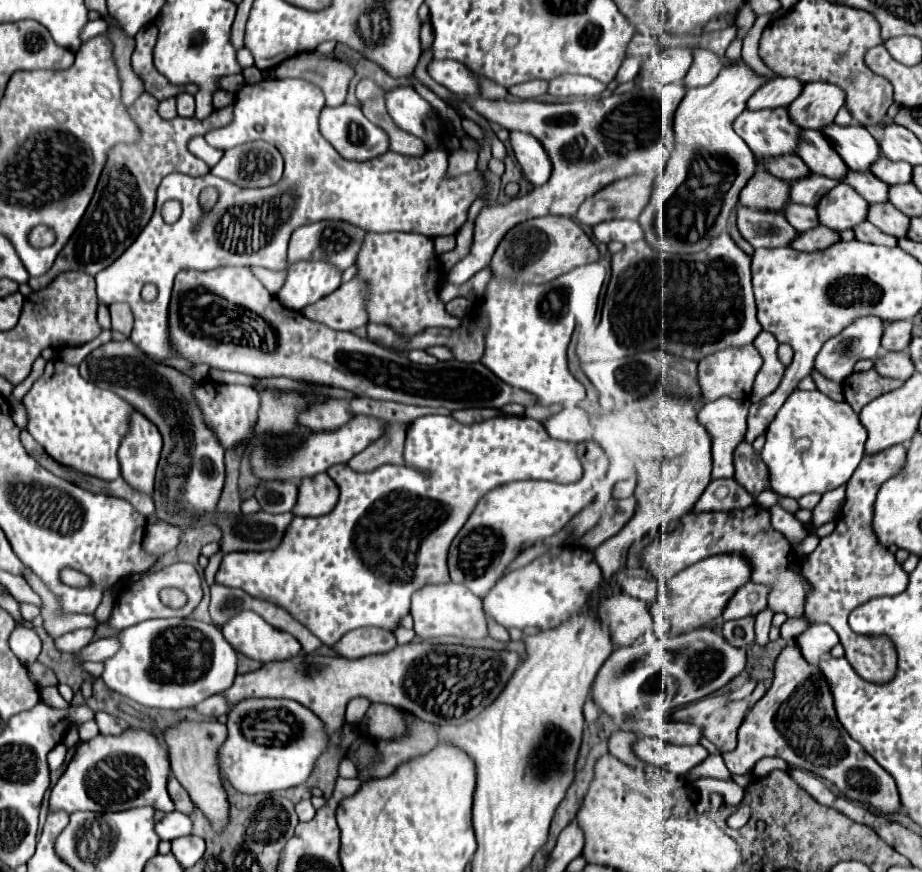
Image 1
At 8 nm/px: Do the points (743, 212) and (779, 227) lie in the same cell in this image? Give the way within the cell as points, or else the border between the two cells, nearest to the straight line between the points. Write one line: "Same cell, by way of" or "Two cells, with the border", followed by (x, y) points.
Same cell, by way of (762, 217)

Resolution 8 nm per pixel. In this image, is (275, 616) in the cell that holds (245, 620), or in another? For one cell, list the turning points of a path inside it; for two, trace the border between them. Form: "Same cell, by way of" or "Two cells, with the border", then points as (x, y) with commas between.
Two cells, with the border (221, 628), (225, 625), (225, 622), (228, 622), (240, 611), (254, 611), (254, 613), (261, 615), (272, 627), (290, 633), (300, 643), (302, 651)

